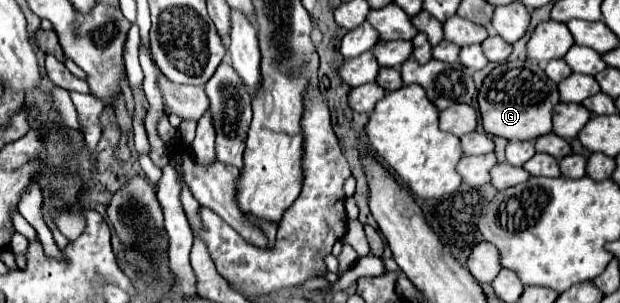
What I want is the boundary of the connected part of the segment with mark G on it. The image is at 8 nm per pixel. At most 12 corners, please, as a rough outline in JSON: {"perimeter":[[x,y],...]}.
{"perimeter":[[507,61],[479,91],[483,129],[529,141],[551,133],[557,85]]}

